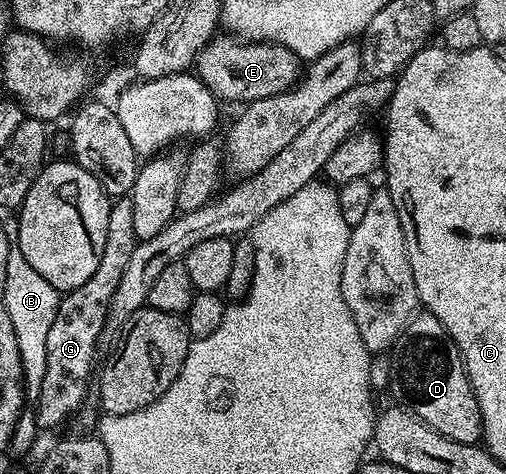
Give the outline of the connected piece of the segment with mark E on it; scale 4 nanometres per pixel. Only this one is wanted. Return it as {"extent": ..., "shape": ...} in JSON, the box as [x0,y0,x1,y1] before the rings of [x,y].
{"extent":[194,34,302,102],"shape":[[[217,34],[197,54],[194,75],[215,94],[217,101],[251,102],[293,88],[302,75],[302,61],[281,44],[269,44],[263,40],[249,42],[231,34]]]}

